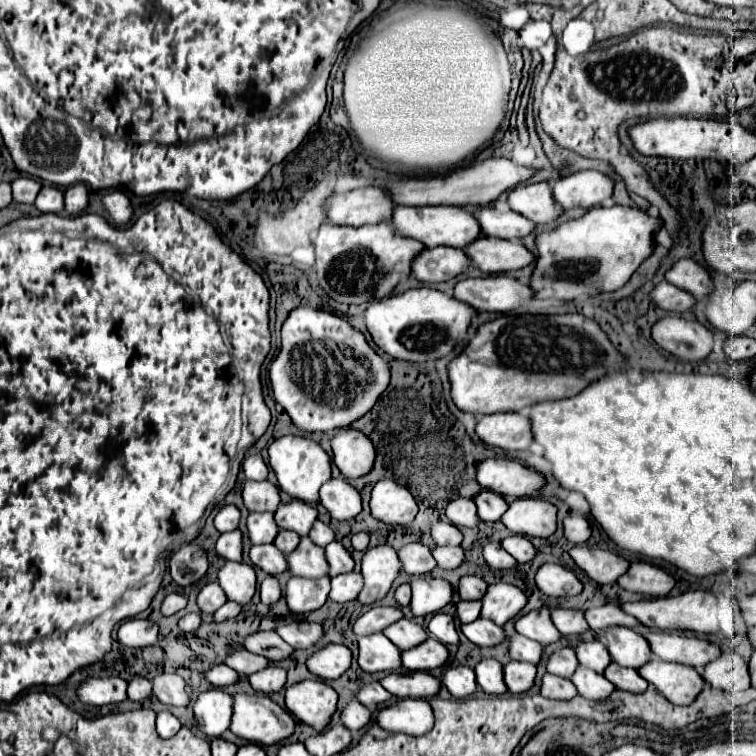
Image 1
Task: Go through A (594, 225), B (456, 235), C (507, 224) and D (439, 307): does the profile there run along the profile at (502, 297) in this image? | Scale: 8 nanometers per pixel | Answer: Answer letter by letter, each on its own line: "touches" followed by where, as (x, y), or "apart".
A: touches (532, 290)
B: apart
C: apart
D: touches (463, 303)

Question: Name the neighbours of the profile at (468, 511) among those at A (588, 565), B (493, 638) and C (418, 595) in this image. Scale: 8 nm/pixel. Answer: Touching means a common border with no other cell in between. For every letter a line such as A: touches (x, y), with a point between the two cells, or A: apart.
A: apart
B: apart
C: apart

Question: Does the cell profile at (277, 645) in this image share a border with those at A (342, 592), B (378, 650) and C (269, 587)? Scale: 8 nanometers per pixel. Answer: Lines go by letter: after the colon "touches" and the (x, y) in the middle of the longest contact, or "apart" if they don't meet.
A: apart
B: apart
C: apart

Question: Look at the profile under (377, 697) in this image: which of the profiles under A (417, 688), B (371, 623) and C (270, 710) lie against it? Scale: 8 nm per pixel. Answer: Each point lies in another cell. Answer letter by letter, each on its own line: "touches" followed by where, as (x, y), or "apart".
A: touches (386, 689)
B: apart
C: apart

